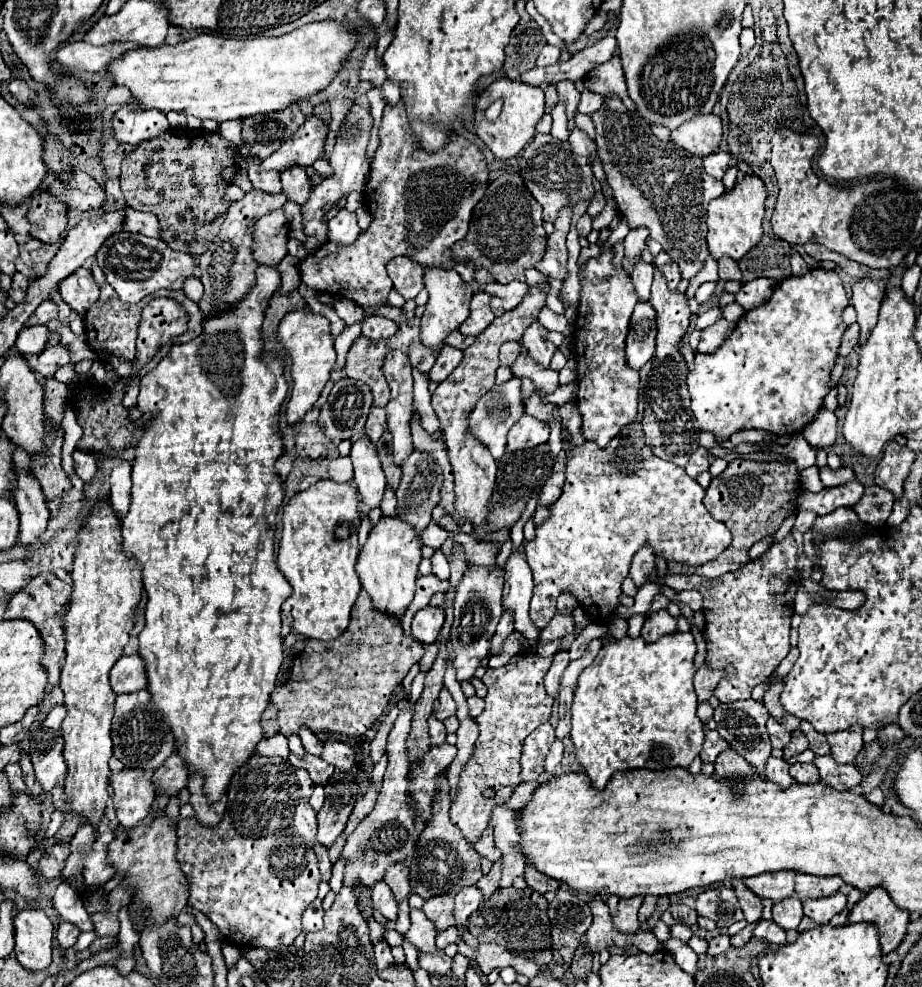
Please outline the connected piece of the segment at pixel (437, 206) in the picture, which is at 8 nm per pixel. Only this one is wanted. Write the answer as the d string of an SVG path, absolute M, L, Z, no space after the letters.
M400 103L394 107L386 105L378 135L380 135L380 145L370 163L370 177L364 187L364 203L368 205L368 211L372 215L370 227L362 231L356 243L350 247L338 247L328 241L322 247L318 247L314 253L310 253L304 261L300 261L302 283L306 283L308 287L320 293L332 293L338 297L352 299L360 305L378 307L388 303L387 298L393 288L392 280L386 271L388 261L402 253L428 253L428 267L454 269L458 271L462 281L470 285L474 281L474 263L462 263L462 265L454 263L450 259L450 245L466 237L472 209L476 207L476 203L482 199L486 191L488 167L482 151L460 135L454 135L454 139L450 139L450 143L438 153L418 151L414 133L406 123L406 111Z

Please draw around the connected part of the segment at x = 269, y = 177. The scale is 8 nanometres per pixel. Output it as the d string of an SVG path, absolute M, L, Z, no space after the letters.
M246 143L240 147L240 153L244 157L250 159L250 165L248 165L248 177L252 181L252 187L260 187L264 193L280 193L282 191L282 185L280 185L280 175L274 173L274 171L258 171L258 163L260 159L252 157Z

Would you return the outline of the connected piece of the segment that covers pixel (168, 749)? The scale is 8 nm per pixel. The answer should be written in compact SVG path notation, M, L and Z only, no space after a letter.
M142 689L138 693L118 695L112 717L112 741L114 757L120 759L126 767L136 767L144 771L158 769L174 751L174 737L166 727L158 709L150 707L150 695Z

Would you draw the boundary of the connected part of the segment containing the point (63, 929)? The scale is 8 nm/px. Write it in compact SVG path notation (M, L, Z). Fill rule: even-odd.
M62 921L62 923L58 925L58 929L56 929L56 941L58 941L58 945L64 947L64 949L72 947L72 945L76 943L76 937L78 937L78 935L80 935L78 927L74 927L74 925L68 923L68 921Z

